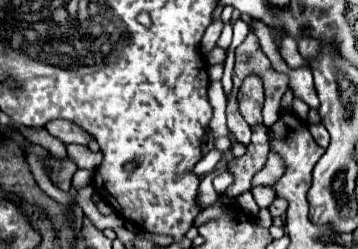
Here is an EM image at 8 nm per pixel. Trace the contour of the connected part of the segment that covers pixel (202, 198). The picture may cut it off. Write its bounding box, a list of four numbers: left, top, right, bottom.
[197,167,226,209]

